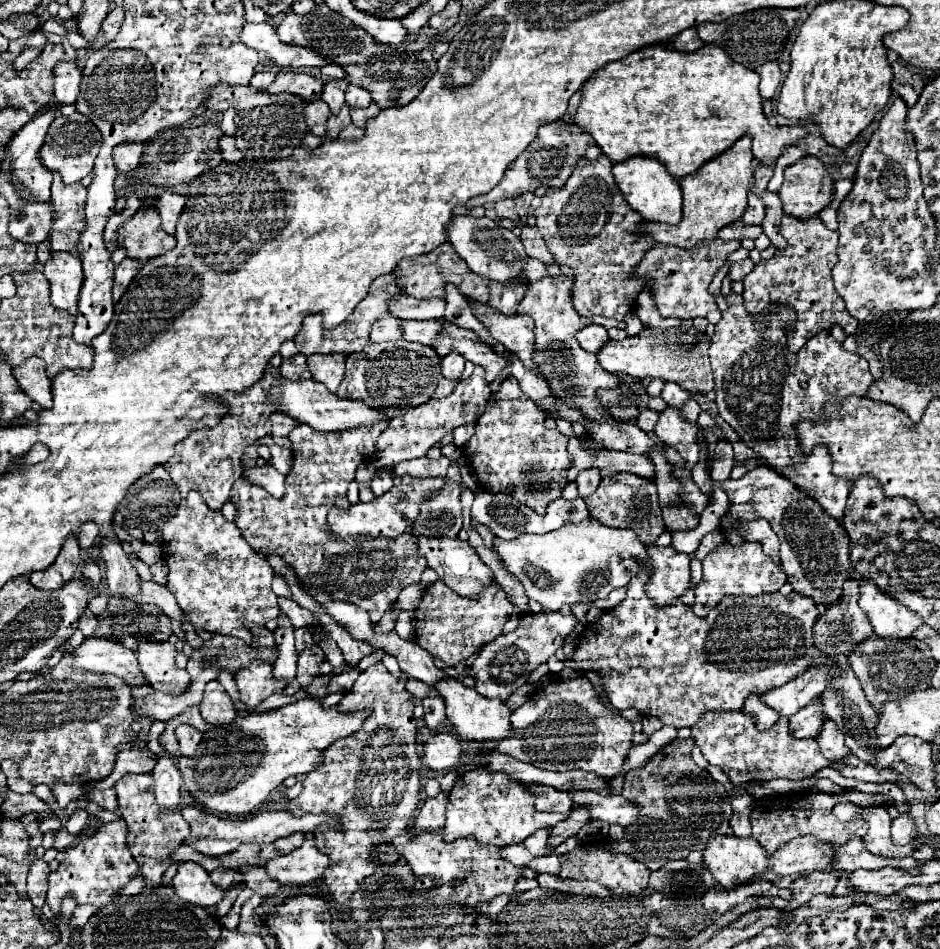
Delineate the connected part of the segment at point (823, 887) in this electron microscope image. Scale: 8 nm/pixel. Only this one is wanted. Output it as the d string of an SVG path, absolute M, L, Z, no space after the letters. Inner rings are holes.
M812 872L792 882L792 900L767 897L749 897L748 899L754 900L754 909L774 907L794 910L806 904L816 894L832 894L836 882L838 882L838 872Z

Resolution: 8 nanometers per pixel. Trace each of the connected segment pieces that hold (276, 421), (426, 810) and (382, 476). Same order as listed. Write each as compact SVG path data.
M274 412L274 414L270 416L270 420L272 420L272 438L274 438L274 442L276 442L276 444L282 444L282 446L290 446L288 434L290 434L290 430L292 430L298 422L296 422L294 418L282 414L282 412Z
M444 792L440 796L436 796L436 798L428 798L422 804L420 812L416 814L414 834L420 832L420 830L440 832L440 828L444 826L444 810L446 810L446 804L448 804L448 798L446 798Z
M380 472L380 474L372 480L372 492L374 492L376 496L382 496L382 494L388 492L392 486L394 486L394 484L392 484L392 476L390 476L388 472Z

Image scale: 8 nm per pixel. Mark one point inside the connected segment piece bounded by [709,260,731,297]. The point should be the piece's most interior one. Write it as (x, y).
(715, 286)

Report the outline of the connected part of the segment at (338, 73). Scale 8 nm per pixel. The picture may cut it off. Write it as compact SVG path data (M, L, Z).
M327 64L322 67L321 74L333 79L343 79L347 76L345 69L336 64Z

